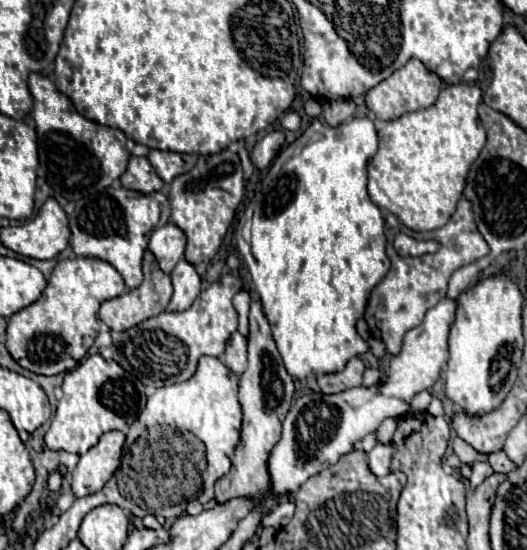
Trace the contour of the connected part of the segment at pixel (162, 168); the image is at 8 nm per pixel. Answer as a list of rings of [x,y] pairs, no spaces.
[[[159,149],[149,151],[147,159],[149,159],[149,163],[155,167],[157,175],[159,175],[165,183],[171,183],[173,177],[191,171],[191,167],[195,167],[195,163],[197,163],[197,157],[195,157],[195,155],[181,155],[181,153],[159,151]]]

